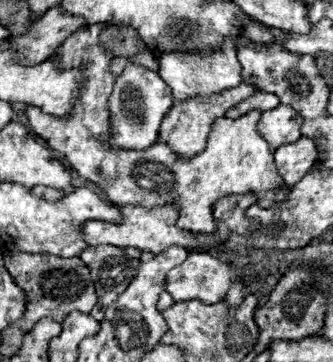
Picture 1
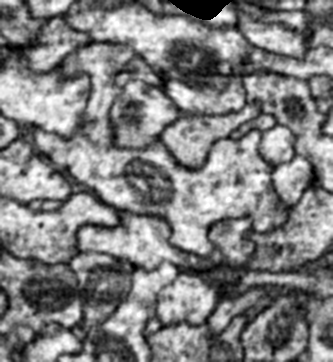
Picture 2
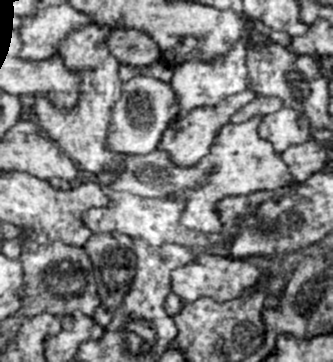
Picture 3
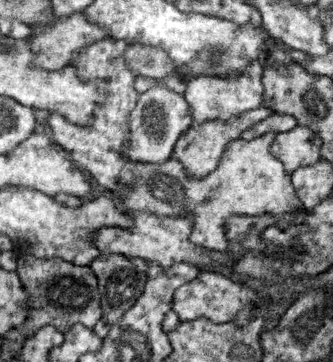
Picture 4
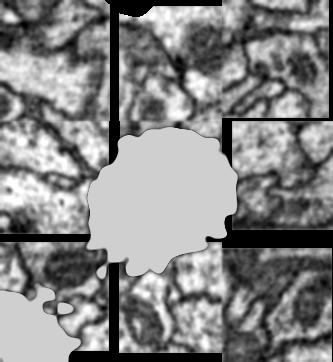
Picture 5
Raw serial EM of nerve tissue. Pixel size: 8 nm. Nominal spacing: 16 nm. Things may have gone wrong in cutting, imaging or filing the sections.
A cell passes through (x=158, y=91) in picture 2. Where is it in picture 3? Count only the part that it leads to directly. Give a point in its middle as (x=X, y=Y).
(x=146, y=107)

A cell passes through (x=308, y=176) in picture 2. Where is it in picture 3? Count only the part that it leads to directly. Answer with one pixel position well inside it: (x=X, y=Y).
(x=304, y=160)

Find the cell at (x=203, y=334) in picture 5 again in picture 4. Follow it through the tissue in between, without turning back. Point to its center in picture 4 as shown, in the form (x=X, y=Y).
(x=213, y=356)

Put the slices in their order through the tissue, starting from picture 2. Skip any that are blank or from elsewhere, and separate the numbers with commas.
2, 5, 1, 4, 3

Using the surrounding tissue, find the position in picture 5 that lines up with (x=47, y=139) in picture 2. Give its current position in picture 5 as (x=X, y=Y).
(x=54, y=118)

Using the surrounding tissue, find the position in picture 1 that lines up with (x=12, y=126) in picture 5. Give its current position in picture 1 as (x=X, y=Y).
(x=1, y=138)

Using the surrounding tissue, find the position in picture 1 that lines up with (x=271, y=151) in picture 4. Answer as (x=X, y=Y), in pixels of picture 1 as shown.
(x=256, y=130)

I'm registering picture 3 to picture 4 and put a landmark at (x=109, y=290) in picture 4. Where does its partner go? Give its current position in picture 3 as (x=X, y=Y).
(x=104, y=272)

